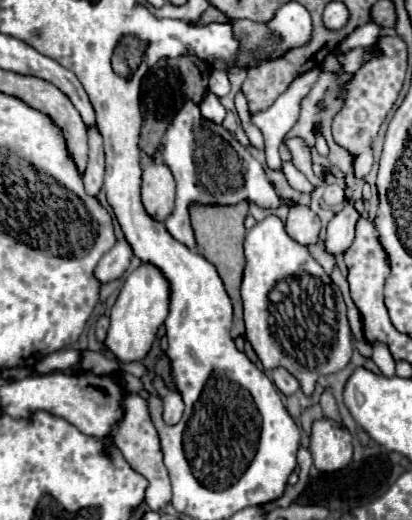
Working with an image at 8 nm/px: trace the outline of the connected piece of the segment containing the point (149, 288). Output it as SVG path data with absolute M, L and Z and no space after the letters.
M140 263L124 281L124 287L110 313L110 329L106 347L122 361L140 361L152 347L158 327L168 317L170 283L152 263Z

